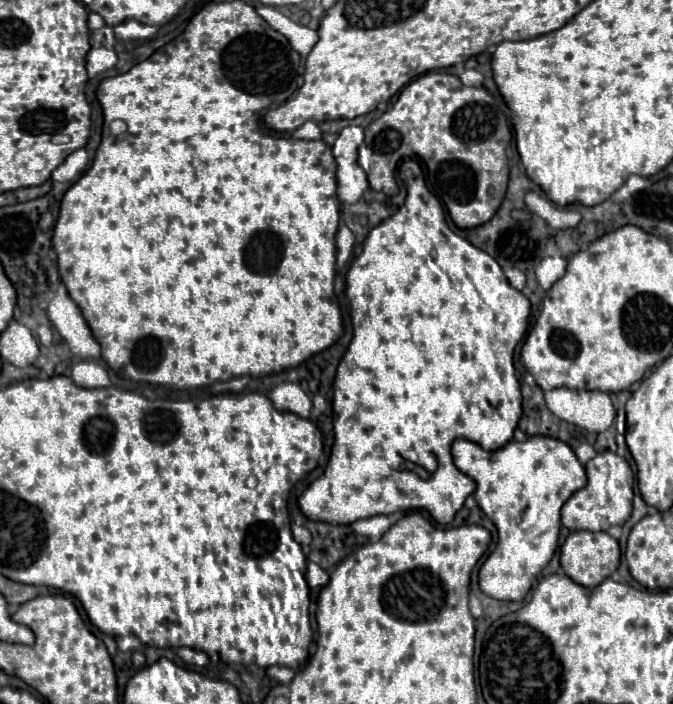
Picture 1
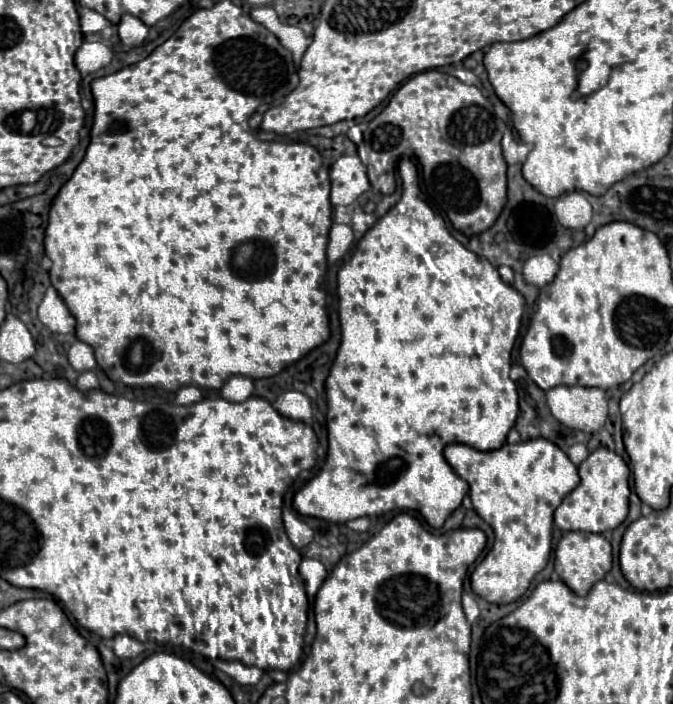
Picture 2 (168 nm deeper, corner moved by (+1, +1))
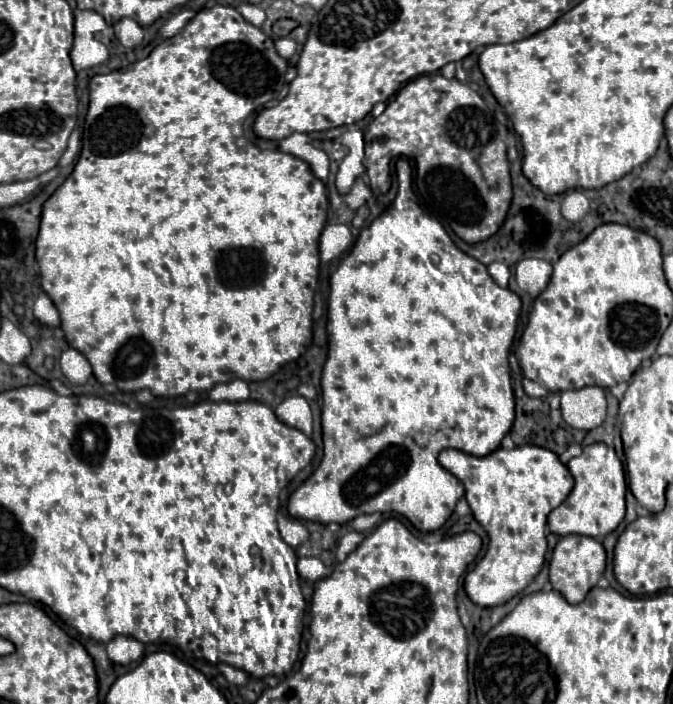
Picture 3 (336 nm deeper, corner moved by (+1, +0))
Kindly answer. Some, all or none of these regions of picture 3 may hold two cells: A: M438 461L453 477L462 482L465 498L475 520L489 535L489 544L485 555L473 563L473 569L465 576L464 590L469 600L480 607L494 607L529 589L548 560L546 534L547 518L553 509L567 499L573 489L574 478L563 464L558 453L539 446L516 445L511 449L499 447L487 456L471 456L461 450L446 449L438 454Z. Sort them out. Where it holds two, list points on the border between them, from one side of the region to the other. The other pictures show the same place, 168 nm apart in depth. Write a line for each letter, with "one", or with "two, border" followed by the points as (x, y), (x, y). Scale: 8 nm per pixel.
A: one

